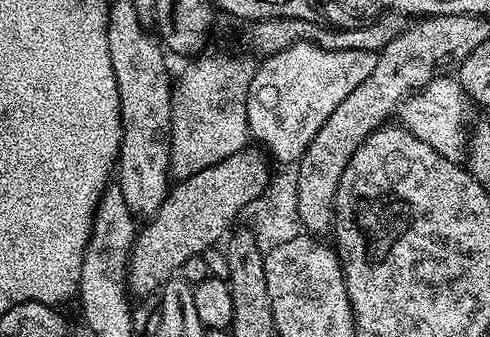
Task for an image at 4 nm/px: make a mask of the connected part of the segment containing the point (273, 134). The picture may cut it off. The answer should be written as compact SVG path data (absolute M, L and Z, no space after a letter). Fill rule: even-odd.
M311 42L292 44L292 48L269 55L263 61L266 63L262 62L257 67L248 88L249 137L265 147L275 163L297 163L314 133L322 127L324 120L328 120L328 116L332 116L332 112L336 112L340 100L372 76L377 59L375 52L325 50Z

